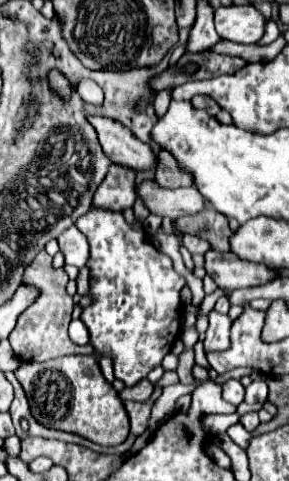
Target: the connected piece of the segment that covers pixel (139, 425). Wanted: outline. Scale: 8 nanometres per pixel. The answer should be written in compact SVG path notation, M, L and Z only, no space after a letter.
M155 387L152 396L147 403L137 403L137 401L125 401L125 409L129 413L131 419L131 433L141 435L147 425L149 425L149 417L153 403L159 398L162 388Z

